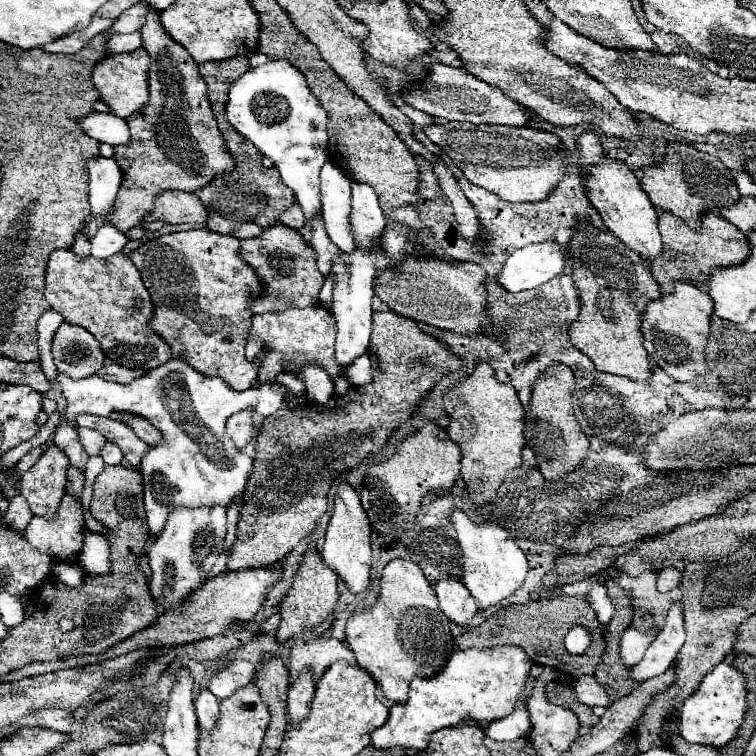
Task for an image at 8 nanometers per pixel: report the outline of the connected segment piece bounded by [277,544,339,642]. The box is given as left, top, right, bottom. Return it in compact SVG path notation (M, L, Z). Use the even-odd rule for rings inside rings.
M309 544L307 550L303 552L303 560L299 564L299 570L295 572L293 584L279 604L281 624L277 630L277 640L285 642L289 636L301 636L305 632L305 626L321 624L325 616L329 616L335 610L337 600L339 600L337 574L321 560L321 554L315 548L315 544Z

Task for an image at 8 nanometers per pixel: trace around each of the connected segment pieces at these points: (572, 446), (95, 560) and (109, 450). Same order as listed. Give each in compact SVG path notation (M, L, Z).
M555 362L535 380L531 400L525 410L525 440L527 446L535 452L537 466L547 480L555 480L573 472L579 466L579 460L585 458L589 450L589 440L573 416L571 408L573 386L575 376L571 368Z
M85 528L79 562L81 562L85 574L101 576L101 574L109 572L109 544L107 544L107 540L101 534L95 534Z
M107 441L104 445L101 457L107 465L117 465L123 460L123 453L121 449L114 443Z

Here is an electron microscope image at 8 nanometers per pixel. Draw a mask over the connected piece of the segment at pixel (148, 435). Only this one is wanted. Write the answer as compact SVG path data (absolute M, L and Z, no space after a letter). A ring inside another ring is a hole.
M129 416L127 420L125 420L125 424L129 426L129 428L133 428L133 432L143 440L143 442L147 442L147 444L159 444L161 442L161 432L155 428L155 426L151 426L145 418L139 418L139 416Z

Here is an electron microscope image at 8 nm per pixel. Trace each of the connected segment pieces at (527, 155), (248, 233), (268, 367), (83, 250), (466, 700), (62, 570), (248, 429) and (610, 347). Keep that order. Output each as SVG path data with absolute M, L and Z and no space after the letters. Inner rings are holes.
M437 122L423 126L423 132L457 164L457 168L463 170L465 178L471 184L501 196L501 200L505 202L545 200L563 178L563 168L571 164L569 160L557 160L561 148L559 138L537 128Z
M247 222L247 224L243 224L241 228L237 228L237 230L233 230L231 234L235 236L235 238L255 238L255 236L259 236L263 232L263 228L261 226L257 226L257 224L253 224L253 222Z
M319 302L313 304L311 308L289 306L281 312L253 314L251 316L251 330L247 336L245 358L249 362L259 358L257 384L267 384L267 382L279 384L279 380L277 380L279 374L291 372L293 376L299 376L297 368L307 366L307 364L315 364L315 366L323 368L331 376L331 380L341 376L341 378L347 378L347 382L351 382L355 386L369 384L371 376L373 376L369 356L363 354L357 360L353 360L353 364L347 364L347 366L337 364L337 360L335 360L335 334L337 334L335 320L329 312L325 312L325 308L321 308ZM263 350L267 350L267 354L263 354ZM289 368L293 368L293 370L289 370Z
M77 232L77 238L75 238L75 244L73 244L71 250L73 250L75 256L79 256L79 258L85 258L85 256L91 254L91 244L89 244L89 240L85 238L83 232Z
M493 646L487 650L459 650L453 652L441 672L429 680L413 678L409 686L409 700L391 708L389 720L383 728L371 732L375 748L413 748L425 750L429 736L439 728L457 726L461 720L493 722L513 712L523 682L531 670L531 660L517 646Z
M58 562L54 564L52 573L55 574L61 582L71 587L79 586L83 582L83 574L81 574L81 568L79 568L79 566Z
M247 408L247 410L241 410L241 412L233 414L227 420L227 434L231 436L231 440L235 442L237 448L243 448L245 444L251 442L253 434L255 434L253 416L255 416L253 408Z
M581 220L573 228L567 252L573 260L573 286L581 300L579 316L567 330L571 344L589 356L597 370L647 382L651 366L643 348L641 312L651 300L661 296L649 268L615 234L593 226L589 220Z

